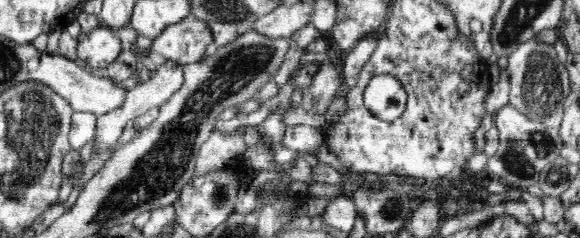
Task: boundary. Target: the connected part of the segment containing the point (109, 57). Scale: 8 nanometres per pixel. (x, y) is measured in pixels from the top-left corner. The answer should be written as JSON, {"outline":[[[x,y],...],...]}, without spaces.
{"outline":[[[100,26],[86,34],[76,48],[77,64],[84,69],[96,71],[106,70],[123,52],[122,41],[116,29]]]}

